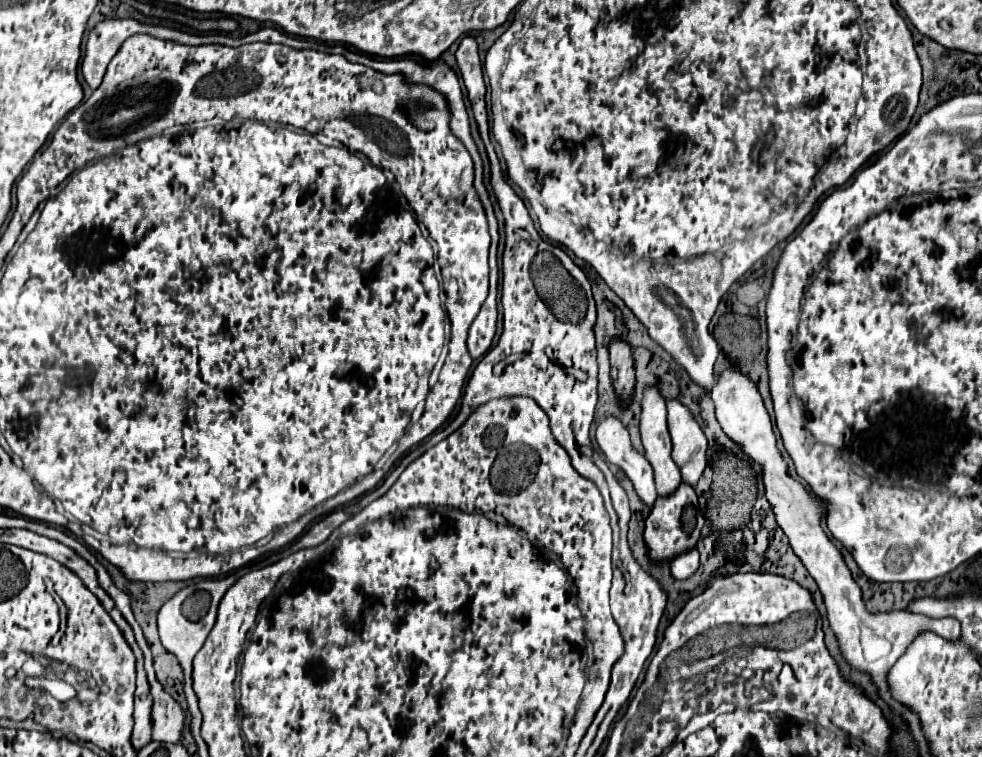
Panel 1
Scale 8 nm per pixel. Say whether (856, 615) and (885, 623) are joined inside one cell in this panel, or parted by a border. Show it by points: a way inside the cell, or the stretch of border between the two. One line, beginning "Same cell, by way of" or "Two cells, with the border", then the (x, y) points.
Same cell, by way of (871, 621)

